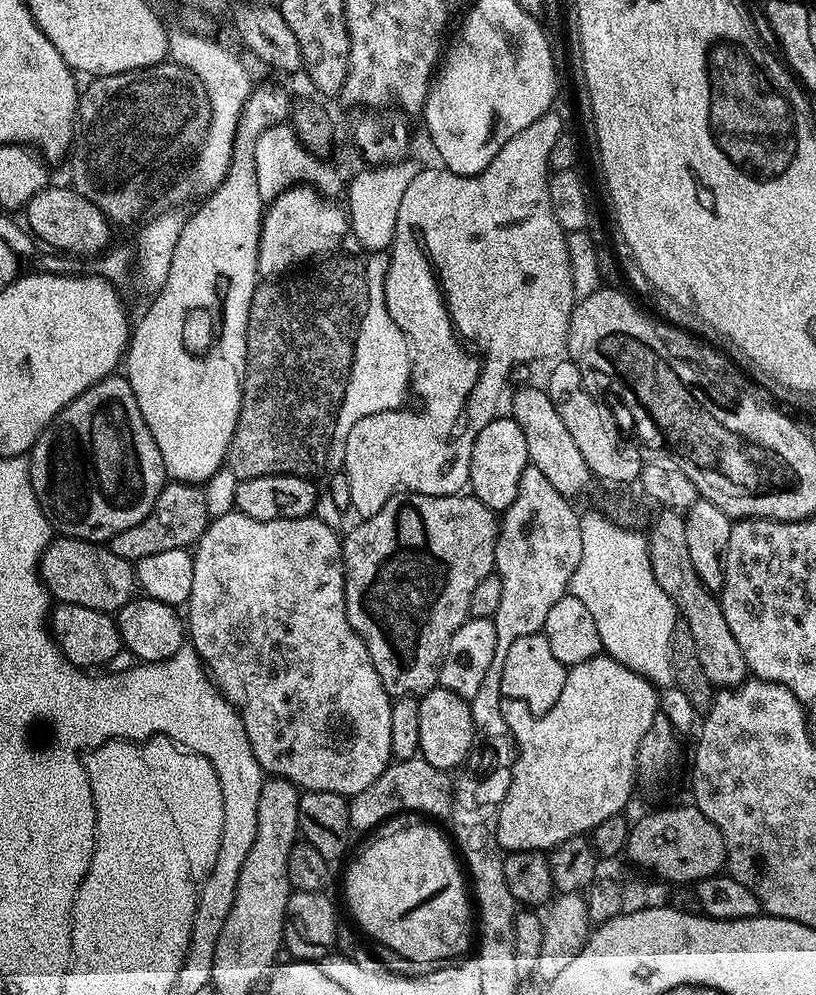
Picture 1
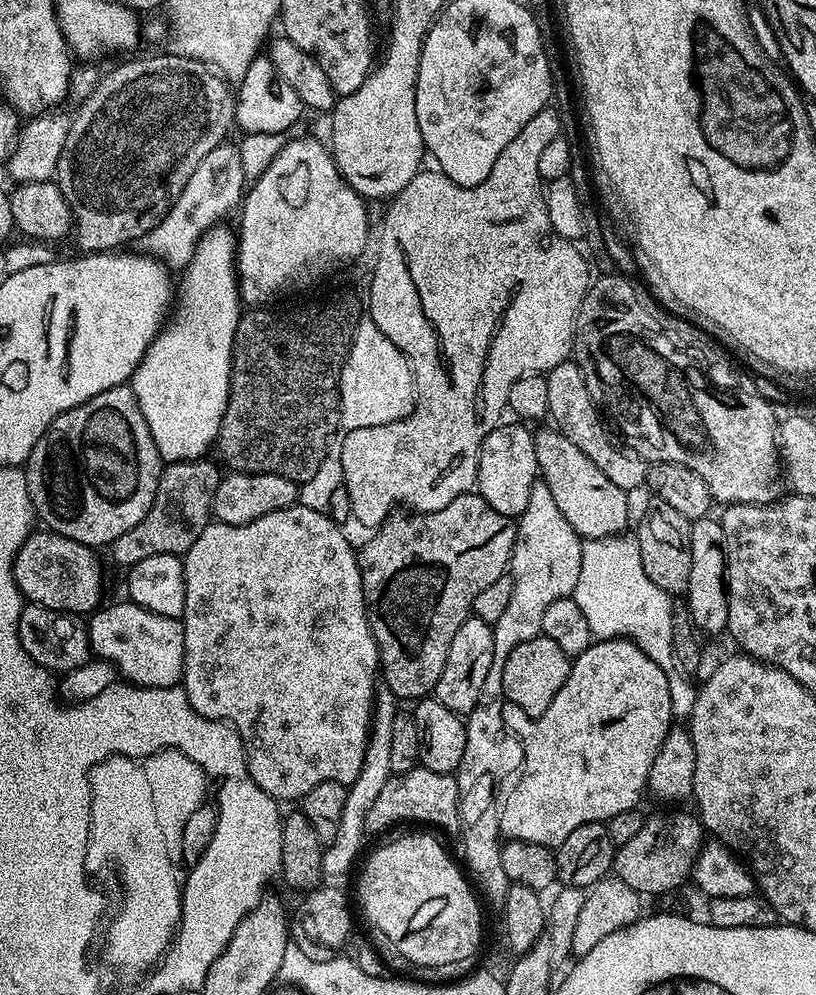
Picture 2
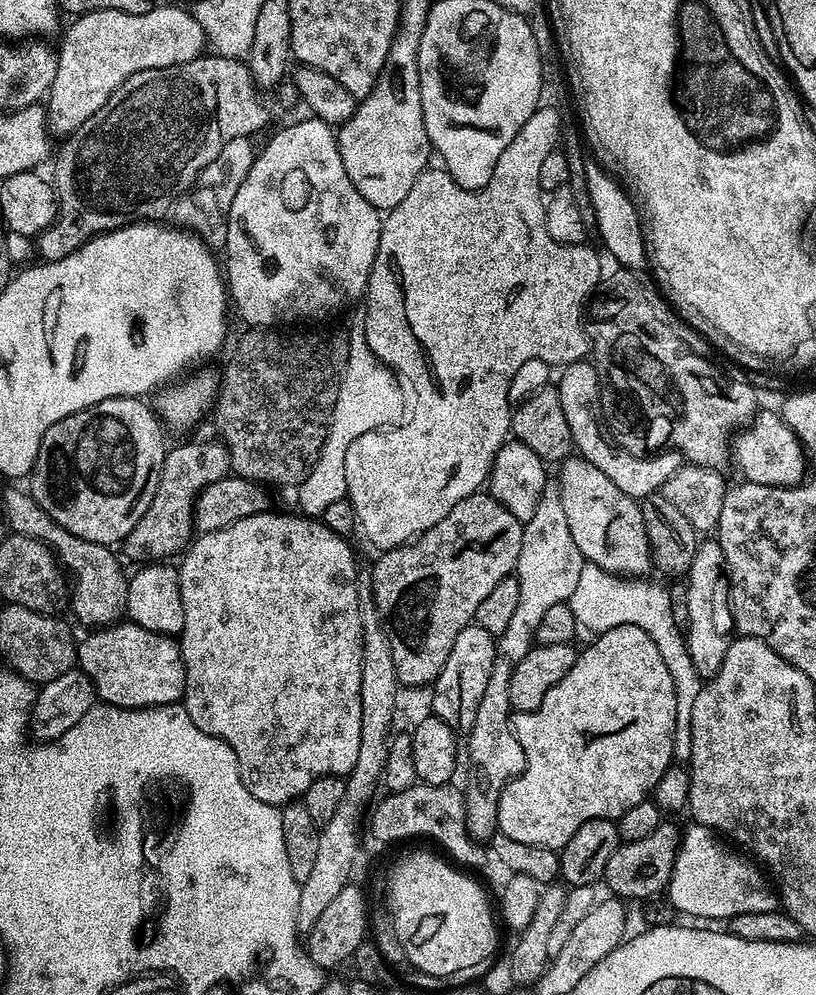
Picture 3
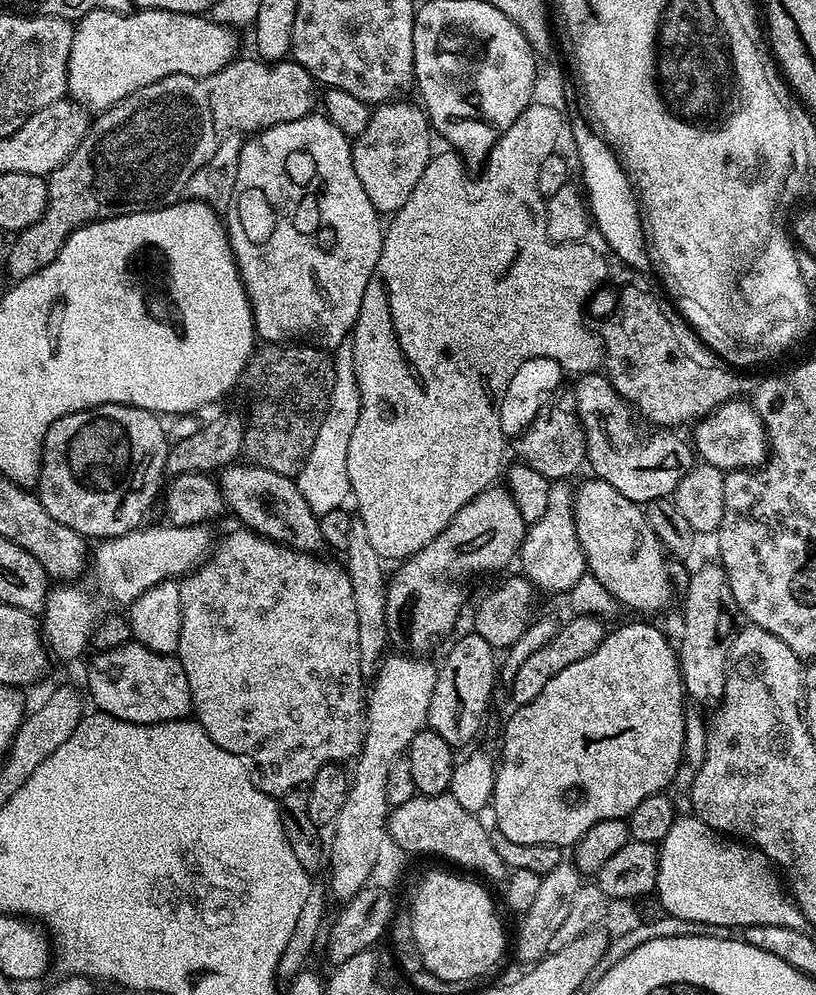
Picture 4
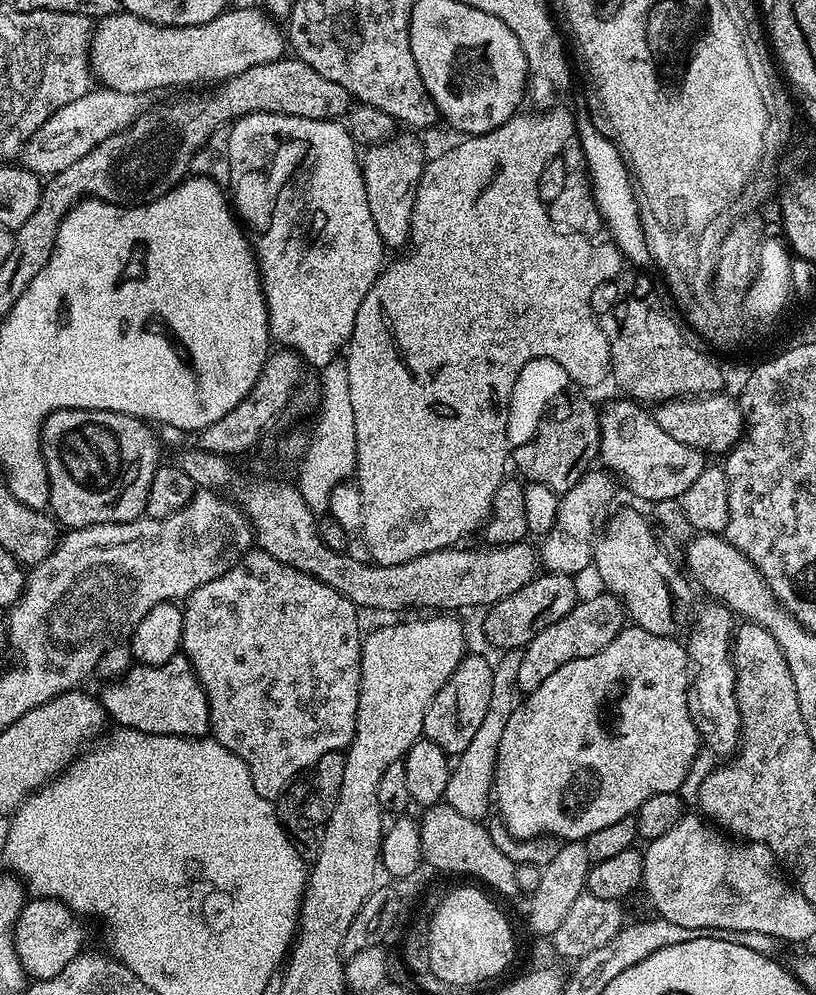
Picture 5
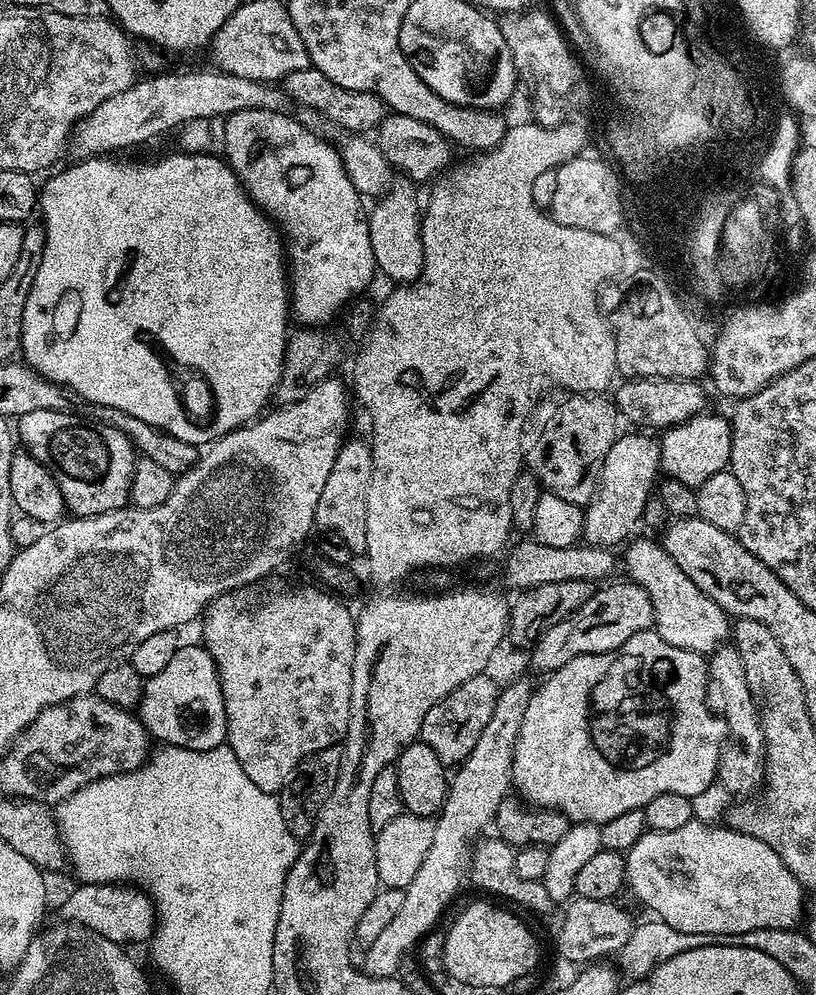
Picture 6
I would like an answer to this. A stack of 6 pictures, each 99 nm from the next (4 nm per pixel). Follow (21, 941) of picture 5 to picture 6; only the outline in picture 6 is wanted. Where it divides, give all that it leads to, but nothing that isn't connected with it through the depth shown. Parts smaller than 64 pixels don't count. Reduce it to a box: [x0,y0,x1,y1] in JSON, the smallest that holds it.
[60,883,156,946]

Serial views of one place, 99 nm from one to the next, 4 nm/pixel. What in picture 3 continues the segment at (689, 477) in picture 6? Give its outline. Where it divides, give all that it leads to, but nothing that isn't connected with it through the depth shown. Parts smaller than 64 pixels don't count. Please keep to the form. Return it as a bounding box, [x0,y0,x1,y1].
[554,359,682,502]

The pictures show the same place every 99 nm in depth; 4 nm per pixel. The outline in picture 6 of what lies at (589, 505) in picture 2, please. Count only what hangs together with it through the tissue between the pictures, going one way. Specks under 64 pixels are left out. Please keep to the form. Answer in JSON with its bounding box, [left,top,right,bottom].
[622,539,729,654]

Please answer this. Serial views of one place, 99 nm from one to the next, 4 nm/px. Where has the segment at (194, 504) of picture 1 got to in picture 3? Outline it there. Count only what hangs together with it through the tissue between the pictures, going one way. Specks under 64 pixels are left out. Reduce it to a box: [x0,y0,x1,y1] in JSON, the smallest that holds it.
[122,440,232,562]

